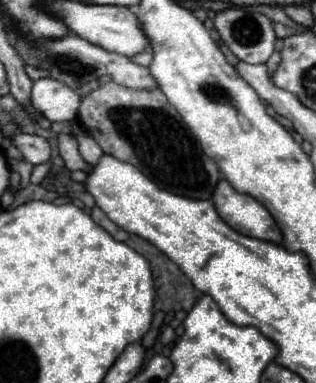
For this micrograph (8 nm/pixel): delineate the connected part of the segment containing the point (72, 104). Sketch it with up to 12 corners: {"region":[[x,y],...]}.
{"region":[[44,77],[32,105],[48,121],[74,121],[80,97]]}

